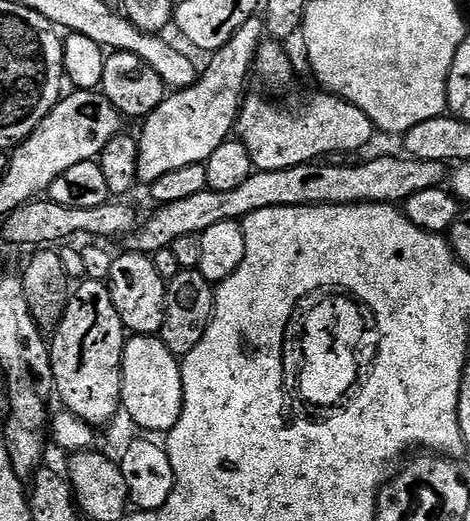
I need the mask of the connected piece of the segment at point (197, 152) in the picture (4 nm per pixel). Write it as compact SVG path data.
M260 16L247 19L239 31L223 48L208 58L209 66L204 66L196 83L186 89L170 92L155 107L150 117L144 118L145 125L137 137L139 165L137 180L148 187L155 179L163 179L170 171L180 171L183 167L204 165L222 143L230 140L234 132L241 103L246 96L245 80L254 72L257 48L266 40L265 22Z

